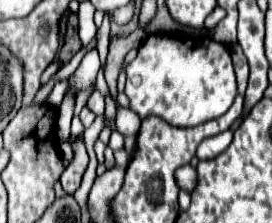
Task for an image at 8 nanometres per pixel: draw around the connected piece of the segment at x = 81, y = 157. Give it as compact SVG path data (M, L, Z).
M80 141L74 143L72 151L74 151L74 161L68 165L68 169L60 177L60 183L62 183L64 191L70 193L70 195L80 187L82 175L84 175L86 167L88 167L88 153L86 153L84 143L80 143Z

